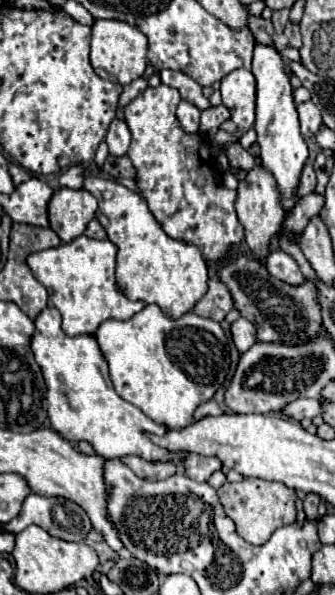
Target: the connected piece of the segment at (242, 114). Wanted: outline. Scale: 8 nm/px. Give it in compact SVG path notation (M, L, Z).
M239 68L221 80L221 98L231 112L231 120L239 126L239 132L229 134L219 130L213 137L215 144L239 140L255 122L255 78L249 70Z

